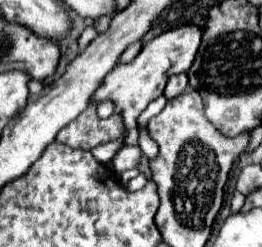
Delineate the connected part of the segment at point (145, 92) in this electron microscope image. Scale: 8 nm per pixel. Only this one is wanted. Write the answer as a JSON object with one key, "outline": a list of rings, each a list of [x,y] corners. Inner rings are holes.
{"outline":[[[195,25],[173,27],[169,31],[163,31],[161,35],[151,39],[149,43],[145,43],[141,47],[139,55],[131,63],[117,63],[115,69],[101,81],[97,91],[91,95],[91,101],[95,105],[99,105],[103,101],[111,101],[115,105],[115,115],[119,115],[123,119],[123,125],[128,131],[124,145],[138,146],[137,117],[145,111],[145,107],[153,99],[163,95],[165,83],[171,75],[189,71],[189,67],[195,59],[195,53],[199,49],[199,43],[201,43],[201,29],[199,27],[195,27]]]}

